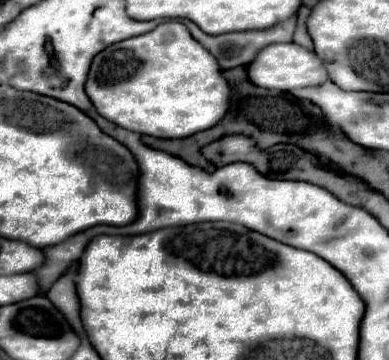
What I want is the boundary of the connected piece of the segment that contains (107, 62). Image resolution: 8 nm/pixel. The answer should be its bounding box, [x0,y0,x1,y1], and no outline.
[85,21,229,139]

